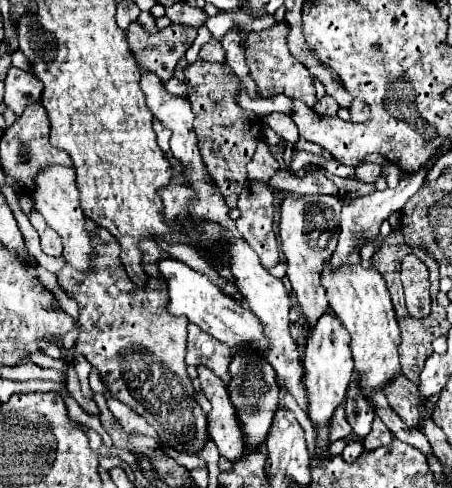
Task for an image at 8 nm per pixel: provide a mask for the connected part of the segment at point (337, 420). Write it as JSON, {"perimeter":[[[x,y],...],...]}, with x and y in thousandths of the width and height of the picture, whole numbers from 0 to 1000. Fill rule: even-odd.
{"perimeter":[[[761,826],[743,838],[743,846],[735,850],[735,871],[726,871],[726,891],[730,891],[730,904],[743,904],[743,900],[765,900],[777,887],[779,877],[765,861]]]}

